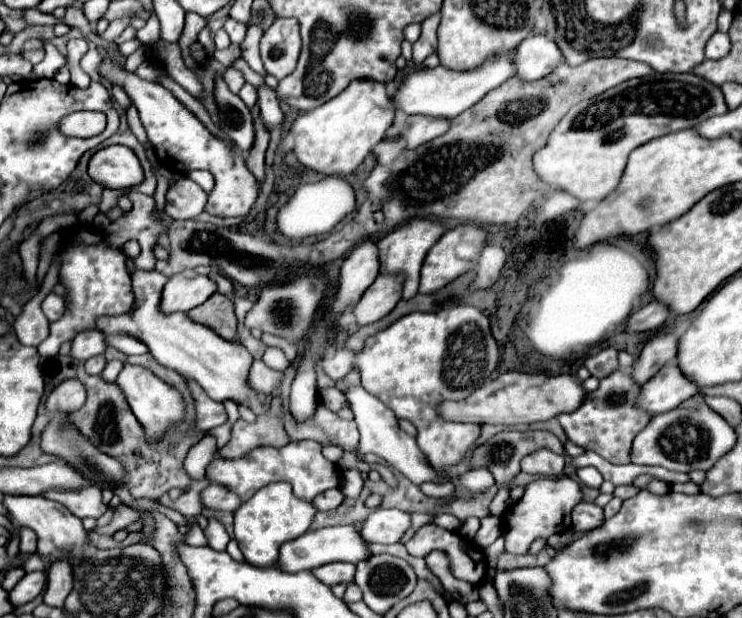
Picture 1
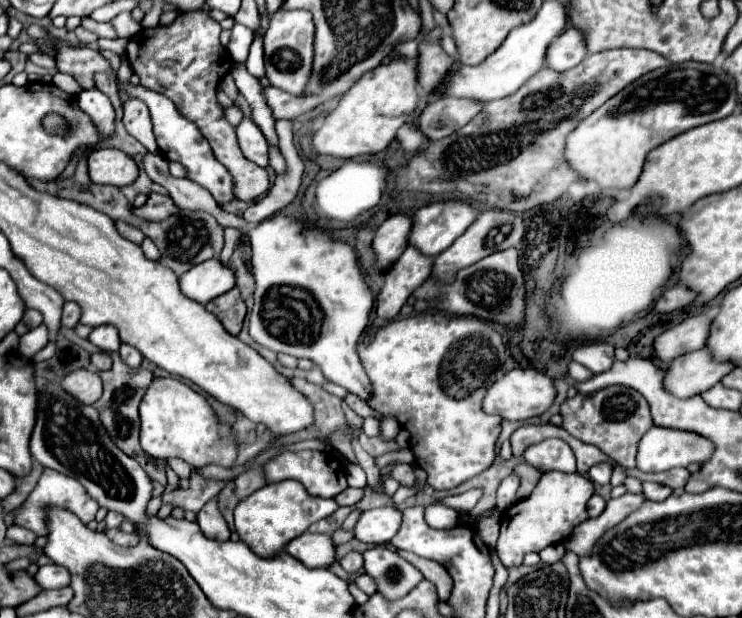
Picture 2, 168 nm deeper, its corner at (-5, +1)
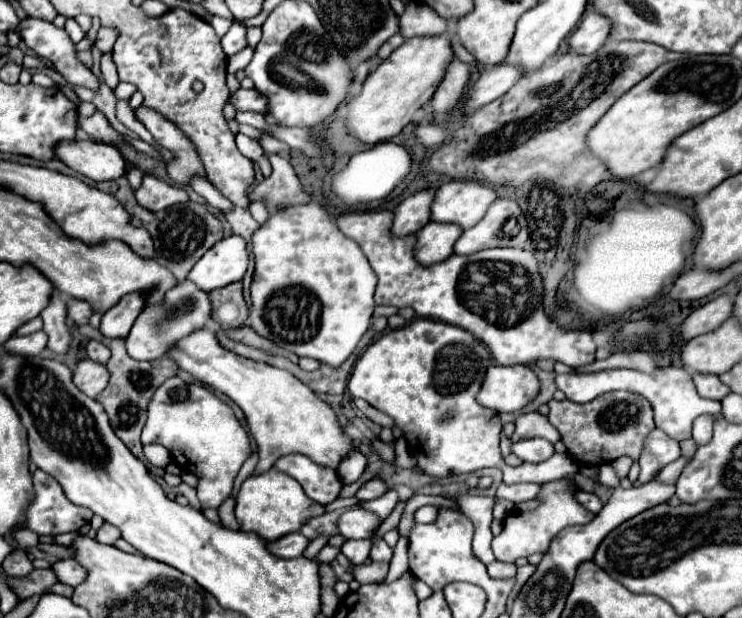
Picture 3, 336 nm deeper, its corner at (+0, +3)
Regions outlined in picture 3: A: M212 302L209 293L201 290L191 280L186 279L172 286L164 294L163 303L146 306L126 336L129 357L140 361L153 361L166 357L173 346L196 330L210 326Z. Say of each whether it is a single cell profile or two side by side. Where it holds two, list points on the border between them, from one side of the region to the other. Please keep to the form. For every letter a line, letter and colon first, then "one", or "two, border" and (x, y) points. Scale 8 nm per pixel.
A: one

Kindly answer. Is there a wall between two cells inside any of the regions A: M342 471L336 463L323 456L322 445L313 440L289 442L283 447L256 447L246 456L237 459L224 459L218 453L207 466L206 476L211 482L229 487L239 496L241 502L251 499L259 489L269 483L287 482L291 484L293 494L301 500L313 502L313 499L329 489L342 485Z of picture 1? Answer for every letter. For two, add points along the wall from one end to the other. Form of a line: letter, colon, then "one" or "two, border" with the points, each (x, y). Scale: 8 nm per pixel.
A: one

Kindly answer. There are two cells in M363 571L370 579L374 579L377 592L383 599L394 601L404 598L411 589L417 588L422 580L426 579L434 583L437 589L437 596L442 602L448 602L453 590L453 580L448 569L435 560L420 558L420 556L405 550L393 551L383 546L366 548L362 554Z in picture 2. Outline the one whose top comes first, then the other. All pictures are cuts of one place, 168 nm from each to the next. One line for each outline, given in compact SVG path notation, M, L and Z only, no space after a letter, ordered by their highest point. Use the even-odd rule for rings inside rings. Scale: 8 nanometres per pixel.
M383 546L366 548L362 554L363 571L374 579L377 592L383 599L394 601L404 598L411 589L424 580L423 572L398 554Z
M397 550L398 554L417 566L423 572L424 579L434 583L437 589L437 596L442 602L448 602L453 590L453 580L448 569L435 560L420 558L420 556L405 550Z

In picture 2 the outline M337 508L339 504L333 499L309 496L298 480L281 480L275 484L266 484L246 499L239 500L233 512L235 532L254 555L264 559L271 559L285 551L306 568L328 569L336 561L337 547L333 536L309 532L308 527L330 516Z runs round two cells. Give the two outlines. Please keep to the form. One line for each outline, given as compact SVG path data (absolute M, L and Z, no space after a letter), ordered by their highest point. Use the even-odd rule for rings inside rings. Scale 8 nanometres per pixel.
M281 480L266 484L246 499L239 500L234 509L235 532L254 555L271 559L285 551L288 542L308 531L308 527L319 522L339 508L333 499L309 496L298 480Z
M304 532L285 546L285 552L302 562L306 568L326 568L336 561L333 536L325 533Z

